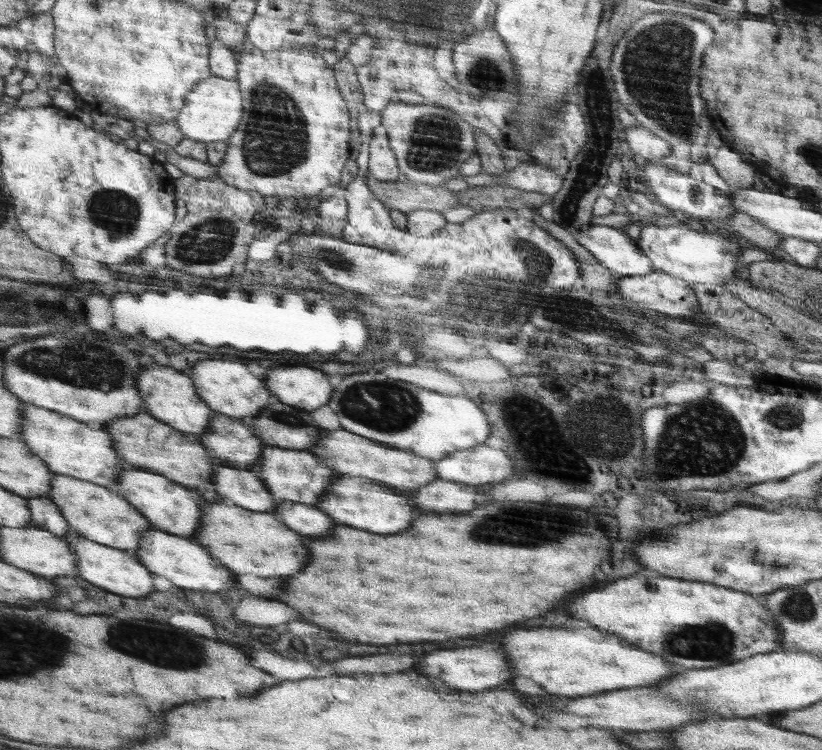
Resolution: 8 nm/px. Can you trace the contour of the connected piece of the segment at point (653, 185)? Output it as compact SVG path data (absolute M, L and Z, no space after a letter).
M649 162L641 176L647 188L650 189L652 199L658 201L671 210L682 210L690 216L696 218L718 218L720 222L725 222L736 214L736 207L726 191L710 186L704 181L692 178L689 173L678 172L674 169L666 168L659 162Z

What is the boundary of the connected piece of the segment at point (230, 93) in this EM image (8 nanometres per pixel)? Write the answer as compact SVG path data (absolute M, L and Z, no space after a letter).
M214 75L208 80L202 81L191 92L188 104L182 110L177 122L186 136L191 139L205 143L219 140L226 142L234 136L234 132L237 132L238 128L241 128L245 114L245 96L242 93L240 81Z

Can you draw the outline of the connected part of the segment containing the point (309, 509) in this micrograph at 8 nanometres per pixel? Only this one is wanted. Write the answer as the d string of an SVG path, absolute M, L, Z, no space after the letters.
M289 500L283 501L272 510L276 516L280 517L282 523L289 529L293 529L302 535L324 536L338 524L324 514L316 505L307 505Z

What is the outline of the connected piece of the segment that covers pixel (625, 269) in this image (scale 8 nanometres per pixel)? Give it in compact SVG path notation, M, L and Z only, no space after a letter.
M590 225L578 231L576 240L590 251L596 260L619 276L644 276L653 272L653 262L646 256L624 229L612 228L611 226Z

